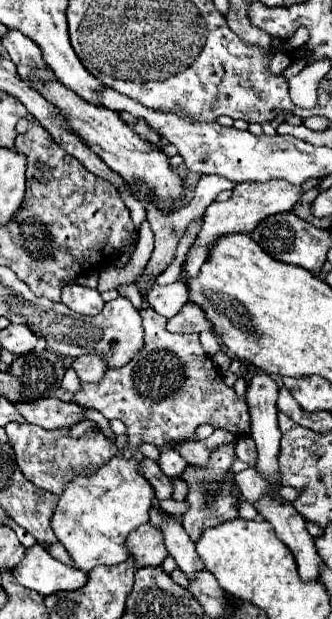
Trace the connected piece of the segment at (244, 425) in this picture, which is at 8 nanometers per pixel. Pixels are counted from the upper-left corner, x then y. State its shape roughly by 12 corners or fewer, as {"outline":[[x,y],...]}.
{"outline":[[143,308],[145,348],[73,402],[141,444],[185,442],[203,422],[247,436],[247,404],[199,334]]}

